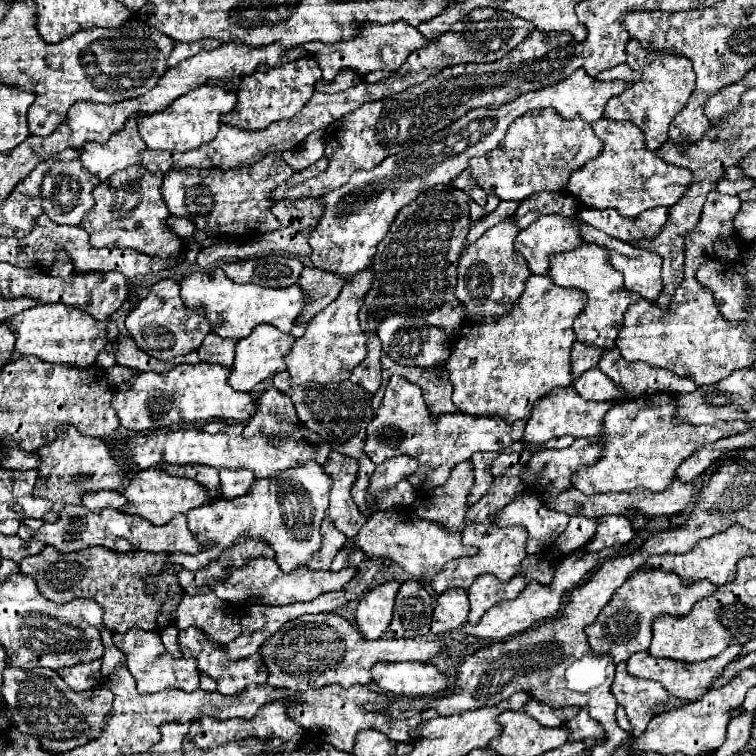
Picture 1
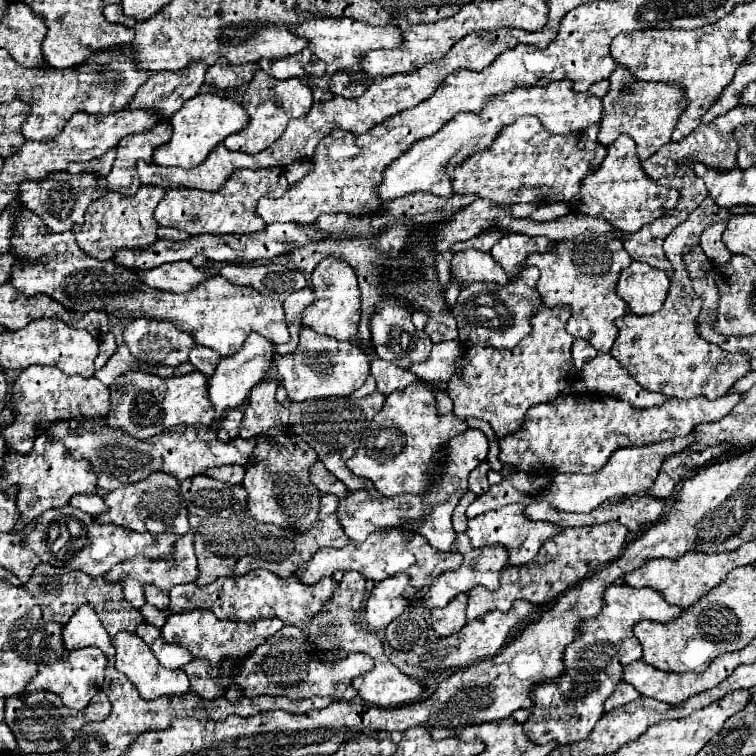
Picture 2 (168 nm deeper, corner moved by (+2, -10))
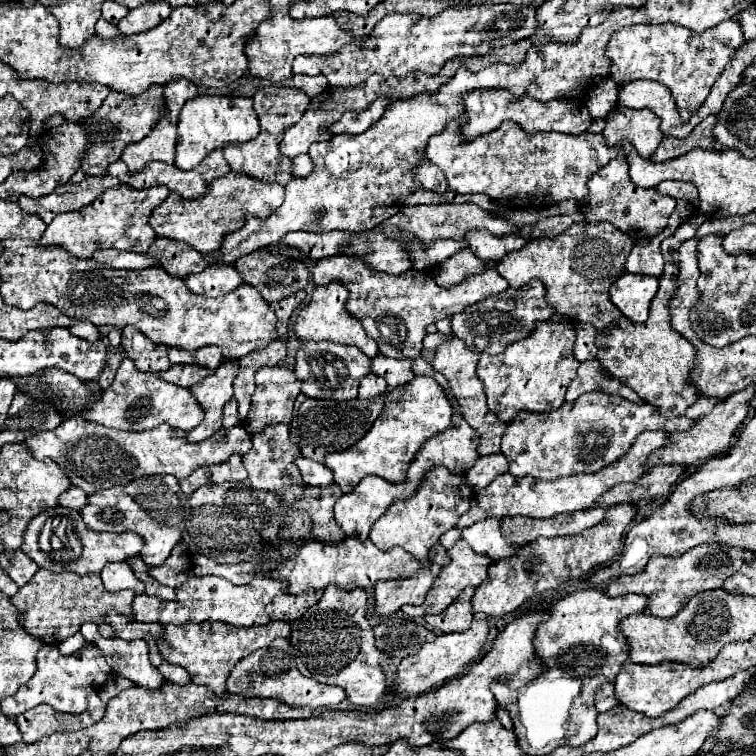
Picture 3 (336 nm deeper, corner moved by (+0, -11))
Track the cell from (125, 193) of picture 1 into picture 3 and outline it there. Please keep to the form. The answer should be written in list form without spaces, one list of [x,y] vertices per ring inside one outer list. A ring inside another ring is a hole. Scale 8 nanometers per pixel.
[[[120,185],[116,189],[104,191],[94,203],[90,203],[90,207],[56,215],[56,219],[46,227],[40,245],[60,245],[80,259],[92,259],[98,249],[108,247],[144,253],[156,239],[154,229],[148,227],[148,217],[168,197],[168,193],[170,191],[164,185],[150,189],[132,189],[128,185]]]

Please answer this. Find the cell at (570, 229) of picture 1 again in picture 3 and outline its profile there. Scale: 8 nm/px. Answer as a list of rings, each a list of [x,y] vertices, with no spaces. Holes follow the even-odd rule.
[[[472,231],[466,235],[466,241],[470,243],[470,249],[480,259],[498,261],[506,255],[526,247],[526,239],[520,235],[508,235],[508,237],[494,237],[490,231]]]

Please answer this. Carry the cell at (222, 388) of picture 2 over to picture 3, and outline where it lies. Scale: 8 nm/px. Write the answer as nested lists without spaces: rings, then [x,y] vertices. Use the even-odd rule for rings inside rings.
[[[224,359],[212,375],[202,379],[202,383],[190,387],[190,391],[206,411],[204,421],[196,429],[186,433],[192,441],[208,439],[222,427],[222,409],[234,395],[232,383],[238,375],[238,369],[240,369],[238,359]]]

